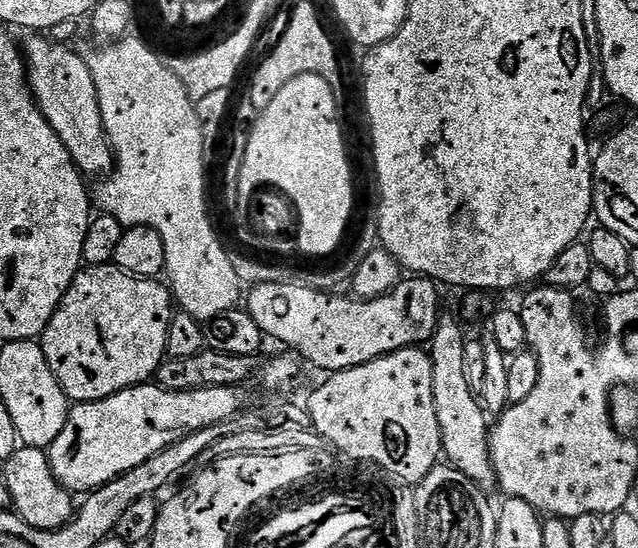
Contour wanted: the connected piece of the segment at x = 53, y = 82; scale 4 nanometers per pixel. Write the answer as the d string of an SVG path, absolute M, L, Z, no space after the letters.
M49 36L30 37L24 41L30 89L38 102L39 111L46 116L52 131L60 135L60 143L72 155L74 166L87 178L105 179L114 171L114 149L106 134L100 115L100 99L86 57L66 45L49 41Z

